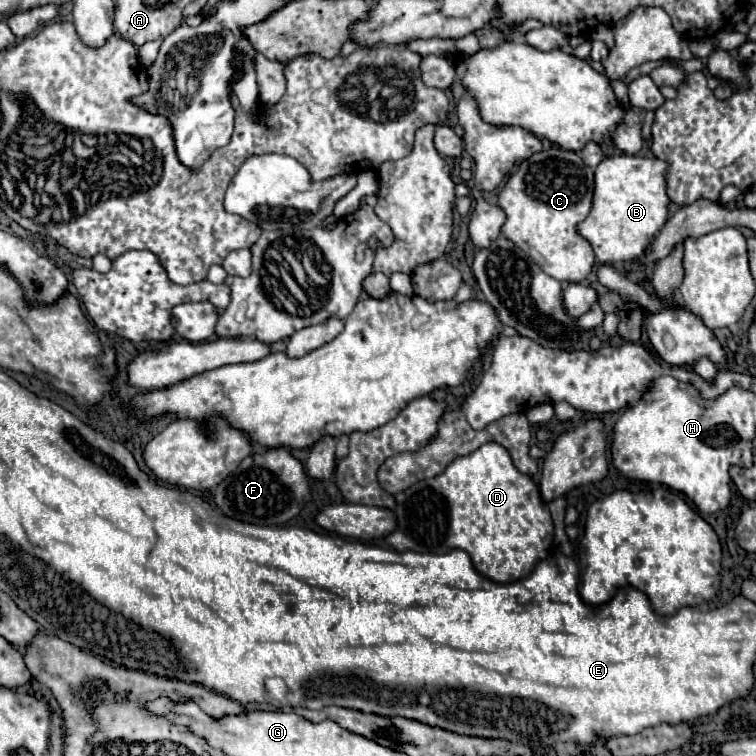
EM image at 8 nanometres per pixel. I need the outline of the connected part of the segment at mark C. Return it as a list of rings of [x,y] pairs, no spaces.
[[[551,146],[549,150],[537,152],[525,162],[519,164],[517,172],[505,182],[497,196],[497,206],[505,212],[507,220],[501,226],[501,232],[505,238],[509,238],[517,248],[521,248],[529,258],[549,276],[553,276],[559,282],[581,282],[587,278],[595,264],[595,254],[591,244],[577,234],[577,224],[585,220],[585,216],[591,210],[591,198],[593,198],[593,168],[585,166],[583,160],[577,156],[577,152],[563,150],[557,146]]]

